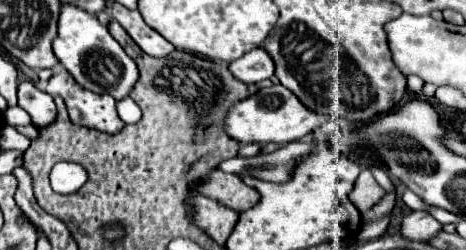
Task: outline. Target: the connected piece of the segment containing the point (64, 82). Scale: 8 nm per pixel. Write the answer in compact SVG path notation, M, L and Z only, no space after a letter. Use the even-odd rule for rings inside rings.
M58 68L48 80L46 92L52 96L62 96L68 108L68 116L74 124L94 128L106 134L118 134L124 128L116 112L116 100L106 94L94 94L76 84L76 80Z

